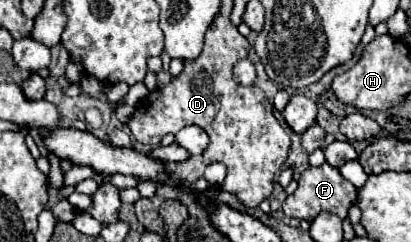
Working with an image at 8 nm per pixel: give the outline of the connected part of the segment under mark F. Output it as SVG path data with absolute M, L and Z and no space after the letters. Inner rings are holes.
M323 163L319 167L309 167L303 171L301 179L299 179L299 187L293 195L289 195L283 201L283 213L287 217L297 217L297 219L305 219L305 221L313 221L321 211L329 211L335 213L337 217L345 219L349 207L353 205L353 201L357 199L357 191L355 185L349 183L337 167Z

